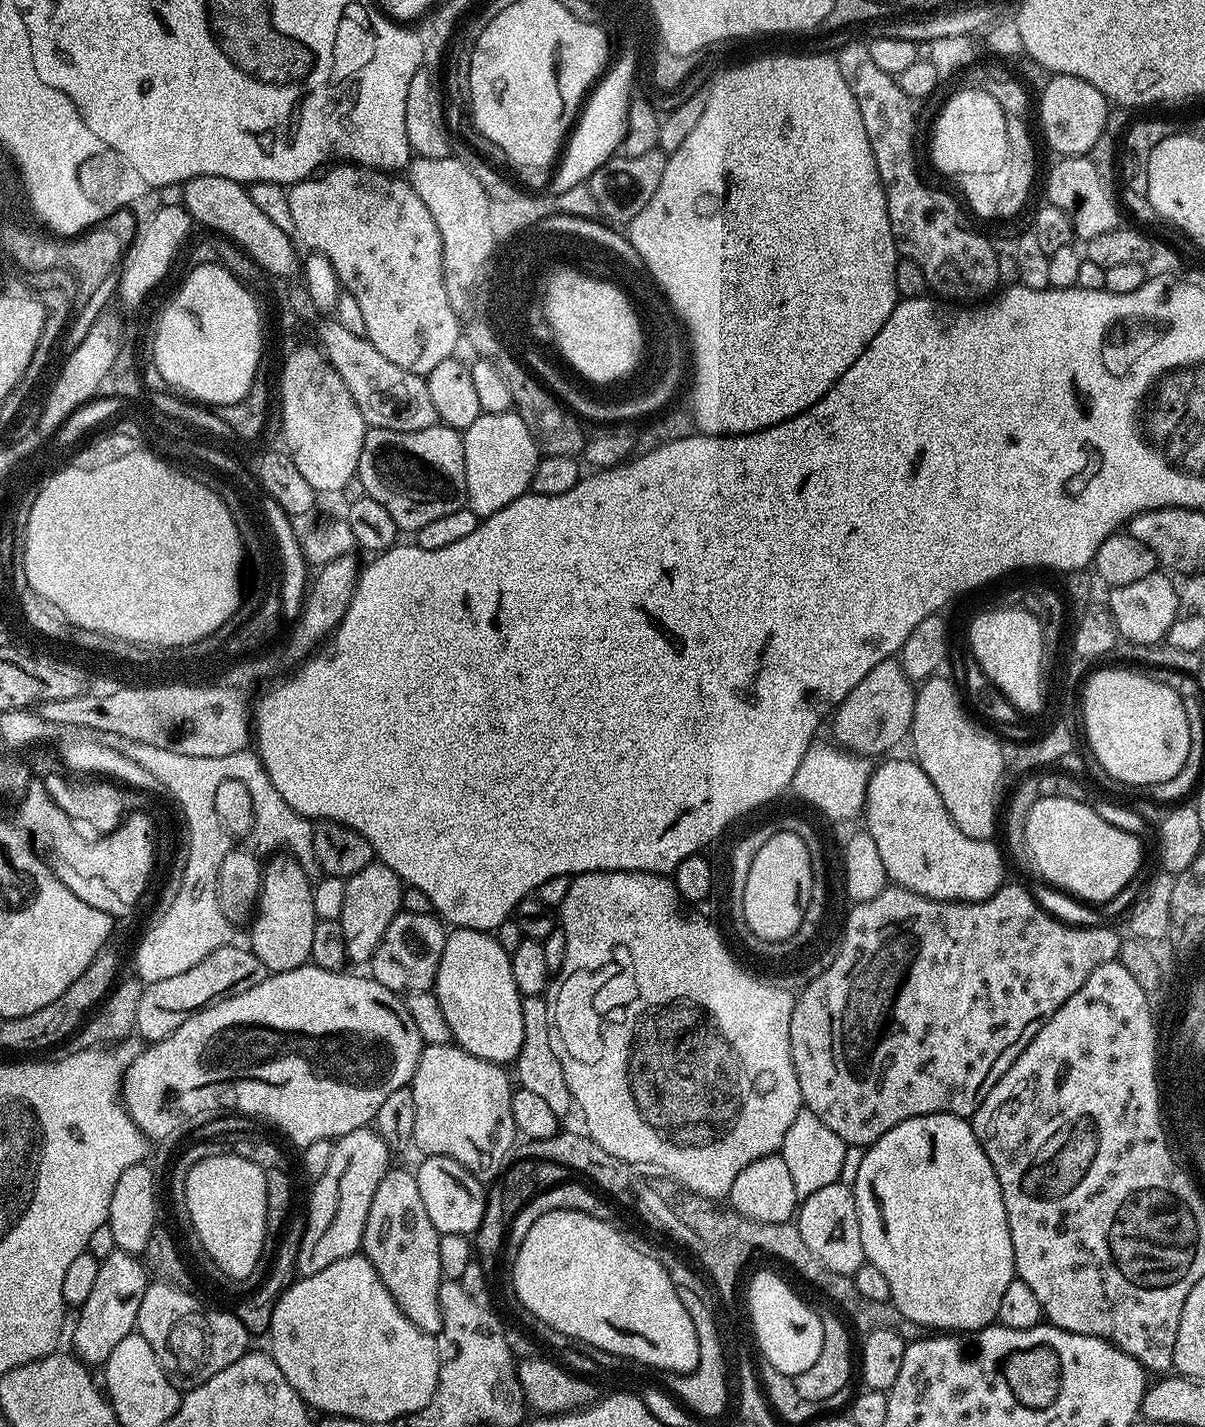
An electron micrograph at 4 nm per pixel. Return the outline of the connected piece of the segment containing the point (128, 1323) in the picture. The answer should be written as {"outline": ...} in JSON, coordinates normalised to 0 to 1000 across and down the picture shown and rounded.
{"outline":[[[97,875],[90,882],[84,883],[77,906],[65,918],[65,925],[60,935],[60,946],[67,955],[85,957],[95,944],[112,931],[116,913],[124,899],[124,895],[119,884],[109,877]]]}

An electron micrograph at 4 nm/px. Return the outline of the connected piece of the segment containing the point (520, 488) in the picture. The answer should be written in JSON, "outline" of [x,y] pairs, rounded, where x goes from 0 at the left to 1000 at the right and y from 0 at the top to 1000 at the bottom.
{"outline":[[[427,287],[407,290],[399,289],[388,300],[384,301],[385,306],[385,329],[387,329],[387,355],[393,357],[393,360],[399,363],[413,360],[420,355],[423,355],[432,348],[441,343],[443,329],[449,321],[449,316],[445,313],[445,308],[440,304],[437,296]]]}

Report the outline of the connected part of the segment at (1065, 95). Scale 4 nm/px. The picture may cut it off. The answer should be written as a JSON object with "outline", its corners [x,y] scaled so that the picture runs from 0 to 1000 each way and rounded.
{"outline":[[[874,53],[866,62],[862,62],[863,90],[875,106],[884,109],[903,109],[908,100],[920,89],[920,76],[921,71],[914,64],[908,63],[905,57],[894,53]]]}

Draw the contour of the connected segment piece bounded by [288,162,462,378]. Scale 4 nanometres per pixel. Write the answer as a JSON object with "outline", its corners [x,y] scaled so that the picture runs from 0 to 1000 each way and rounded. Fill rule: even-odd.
{"outline":[[[285,114],[281,116],[273,117],[271,120],[266,123],[263,123],[261,125],[249,126],[239,132],[241,150],[244,152],[245,167],[250,172],[252,170],[253,174],[258,175],[260,177],[266,177],[271,180],[274,184],[274,186],[279,191],[279,195],[282,197],[283,203],[290,205],[297,210],[298,217],[300,217],[301,225],[304,226],[303,236],[310,241],[310,244],[314,245],[321,253],[327,254],[328,256],[339,259],[340,262],[354,265],[357,259],[360,259],[360,256],[363,256],[363,254],[370,254],[376,252],[378,247],[375,246],[378,245],[378,240],[383,240],[383,238],[383,224],[378,222],[381,221],[379,217],[373,214],[373,209],[370,206],[367,167],[363,164],[363,158],[360,158],[360,153],[357,153],[357,147],[354,147],[354,142],[350,142],[350,139],[347,139],[347,136],[344,136],[344,133],[339,130],[338,125],[332,125],[332,126],[328,126],[329,125],[328,123],[318,119],[303,118],[298,115]]]}

